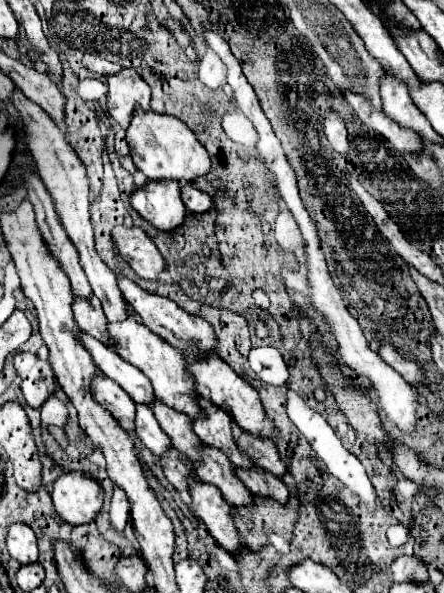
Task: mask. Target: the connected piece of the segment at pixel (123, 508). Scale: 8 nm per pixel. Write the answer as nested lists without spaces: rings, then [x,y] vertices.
[[[115,486],[115,494],[111,500],[111,524],[117,530],[123,530],[127,520],[129,520],[129,500],[127,500],[123,488],[119,490],[119,486]]]

